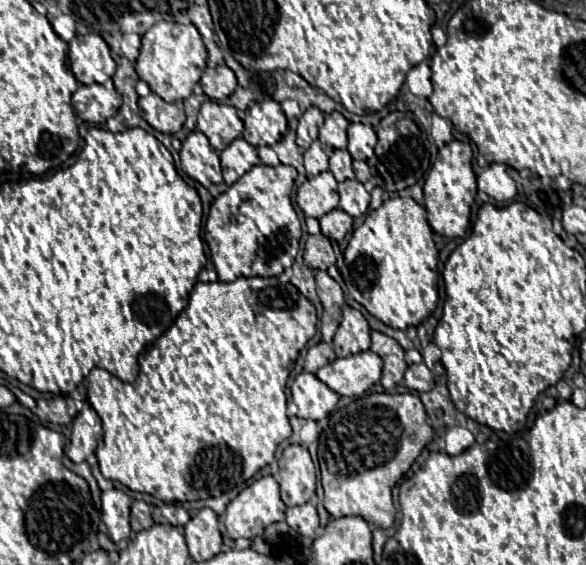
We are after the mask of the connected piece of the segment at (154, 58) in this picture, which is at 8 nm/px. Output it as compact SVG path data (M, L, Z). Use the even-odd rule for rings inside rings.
M159 21L141 37L141 55L135 61L135 71L163 101L175 103L185 101L193 93L205 71L205 61L207 49L193 25Z

